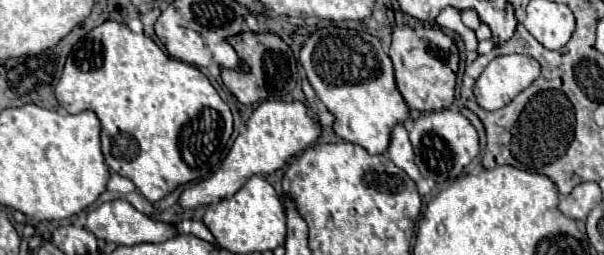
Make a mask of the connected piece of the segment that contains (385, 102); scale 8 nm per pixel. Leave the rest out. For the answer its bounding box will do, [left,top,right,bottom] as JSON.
[300,26,410,154]

